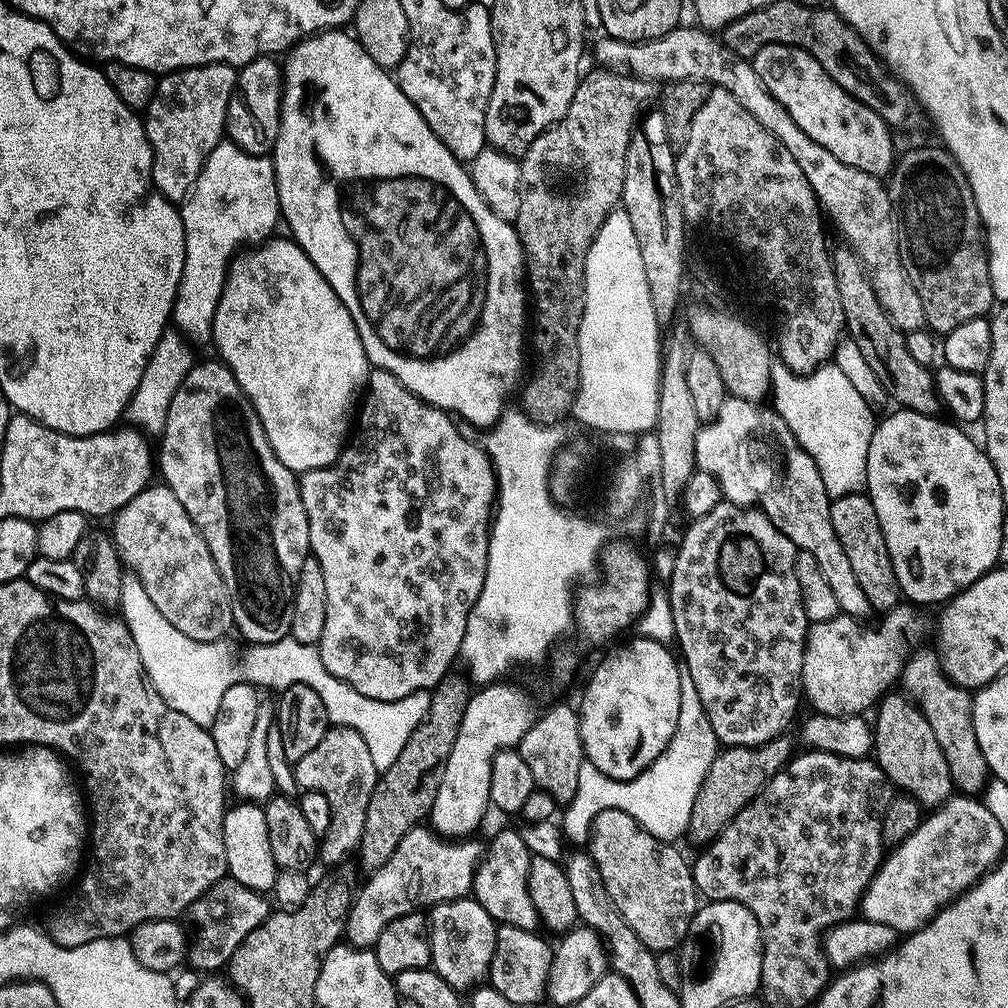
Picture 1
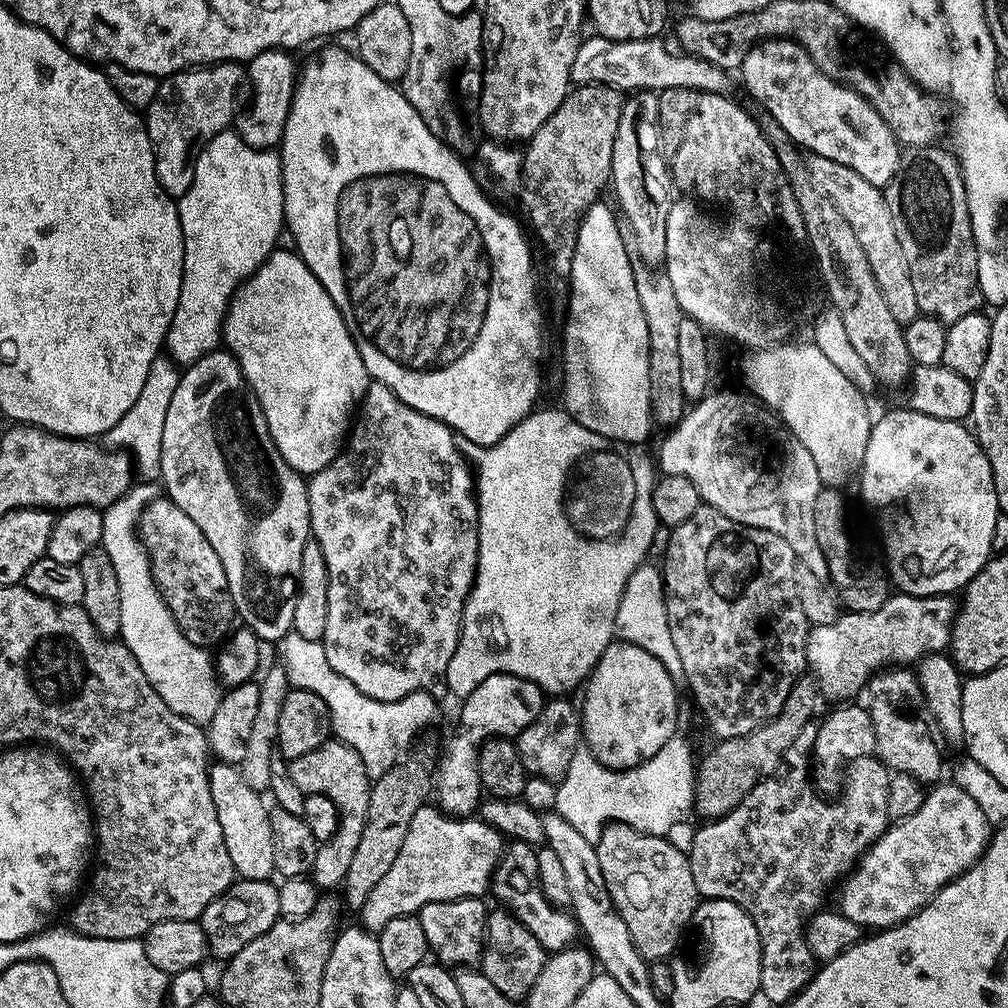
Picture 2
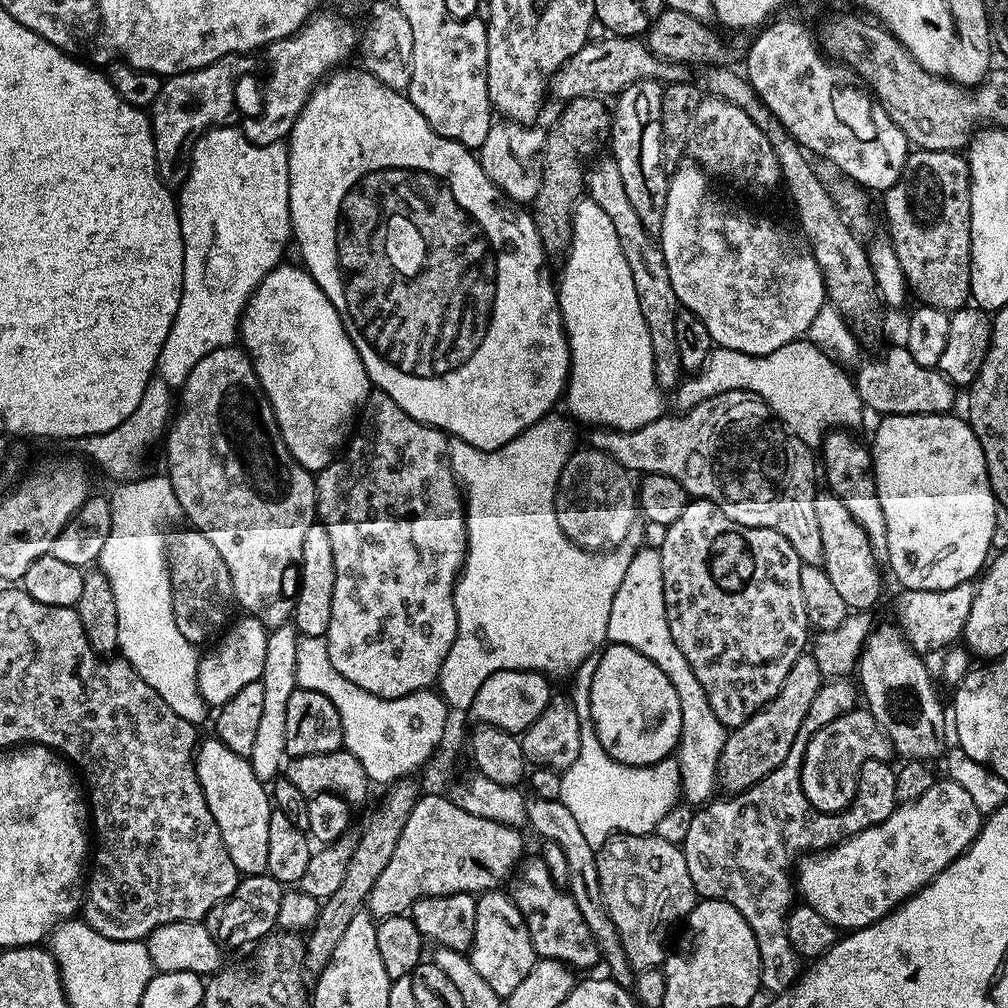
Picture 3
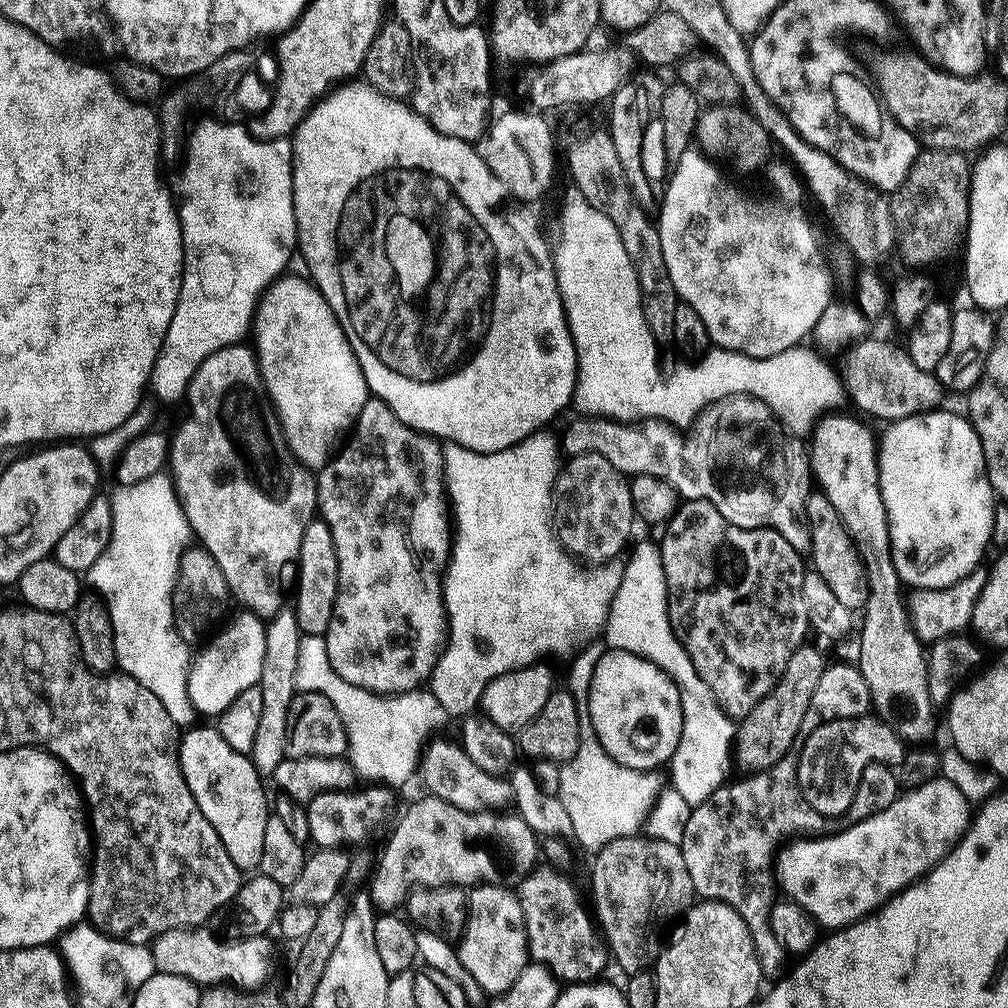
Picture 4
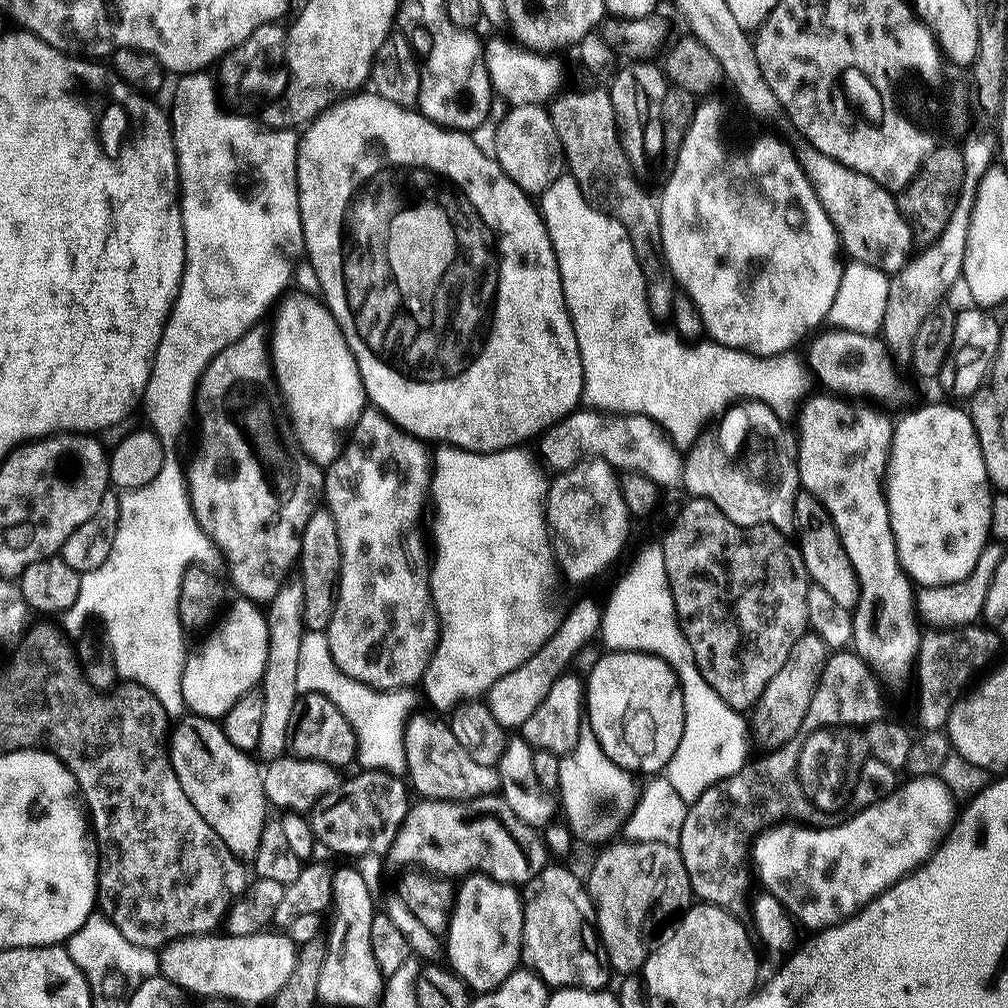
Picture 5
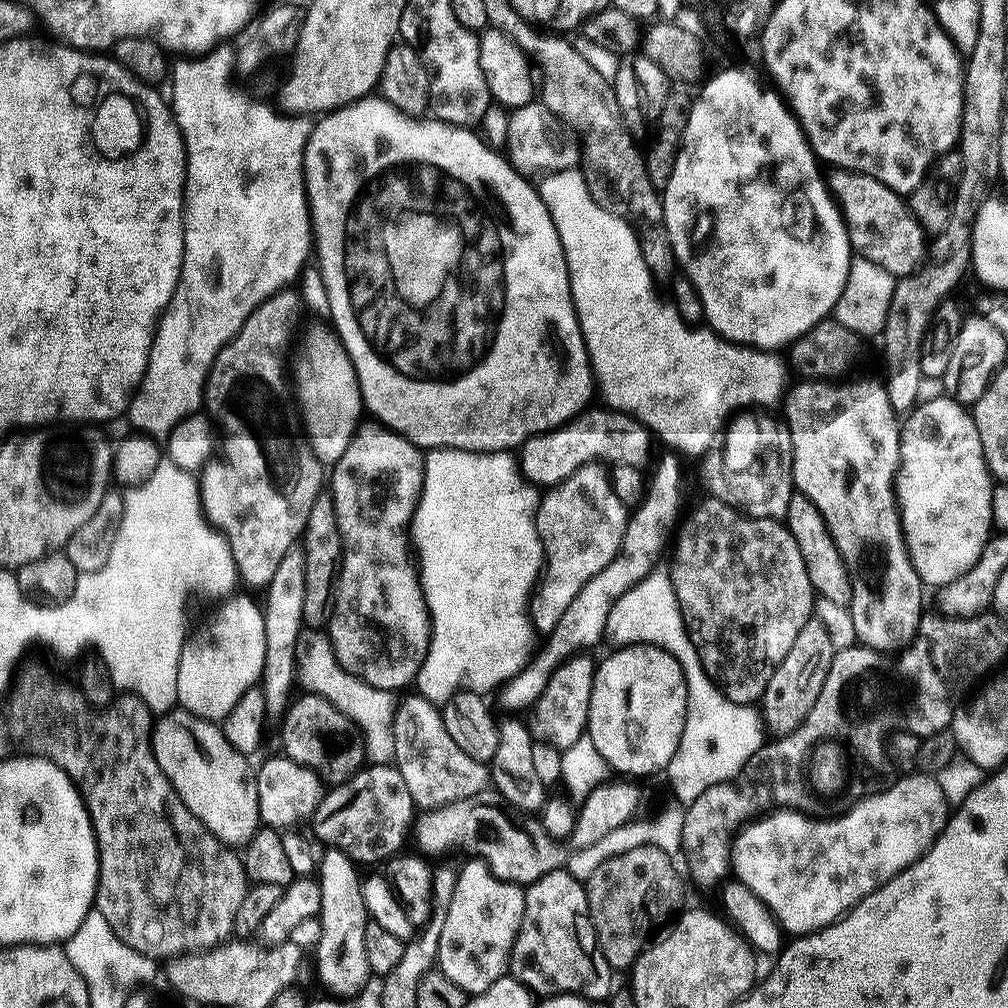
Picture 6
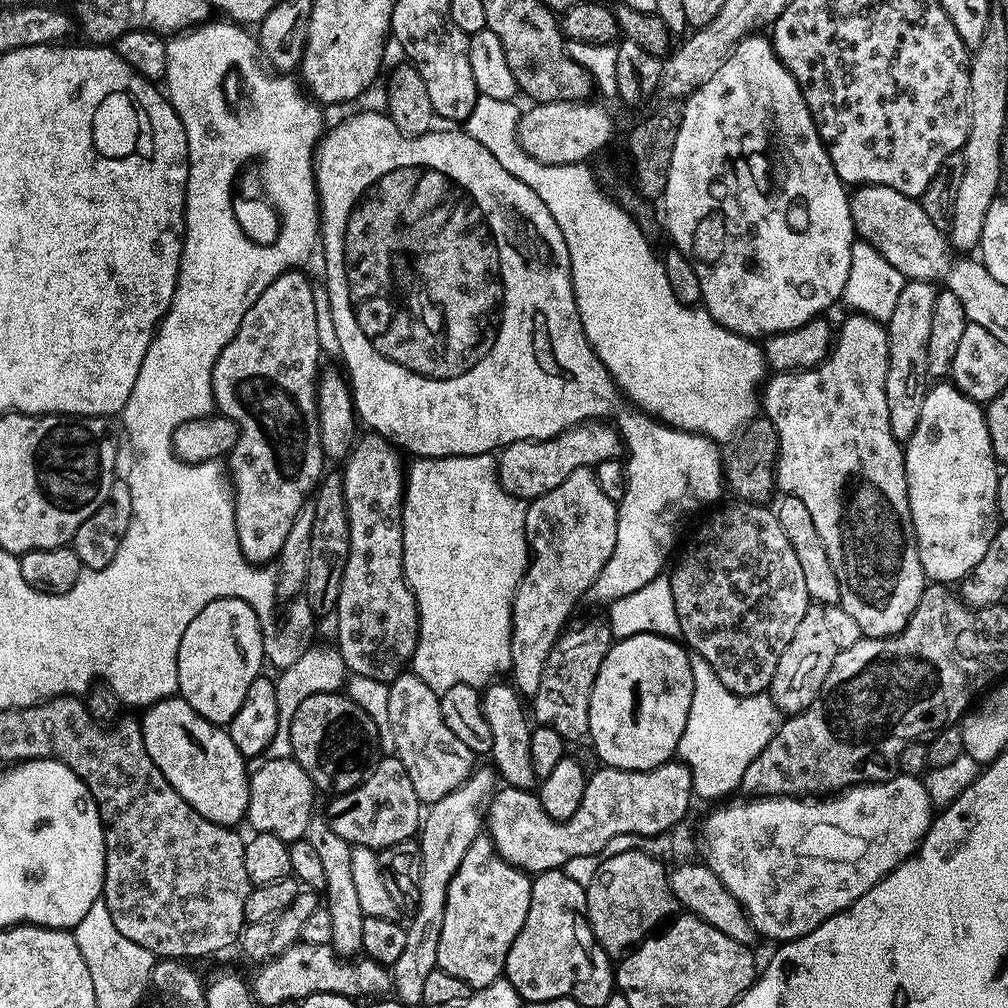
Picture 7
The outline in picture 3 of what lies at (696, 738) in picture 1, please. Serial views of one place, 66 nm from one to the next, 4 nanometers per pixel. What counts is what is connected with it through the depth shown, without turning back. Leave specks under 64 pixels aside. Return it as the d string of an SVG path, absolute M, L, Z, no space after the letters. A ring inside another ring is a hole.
M587 698L577 703L578 730L582 730L582 747L578 749L578 758L562 774L562 790L560 801L574 814L578 827L582 830L586 842L599 849L610 836L623 834L625 836L647 836L655 833L660 826L660 820L677 803L681 795L680 766L675 759L659 760L656 764L648 764L645 768L638 768L635 764L623 764L606 754L604 747L598 742L598 734L592 725L590 702Z

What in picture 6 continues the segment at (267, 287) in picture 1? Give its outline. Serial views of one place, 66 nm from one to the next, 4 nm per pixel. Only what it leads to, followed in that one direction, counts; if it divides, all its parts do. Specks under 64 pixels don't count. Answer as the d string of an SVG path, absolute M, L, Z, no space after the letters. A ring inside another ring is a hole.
M316 332L309 338L304 361L300 364L300 384L298 380L298 400L306 438L316 457L325 466L336 464L338 458L346 454L350 438L362 423L360 412L365 411L354 362L339 336L328 332Z

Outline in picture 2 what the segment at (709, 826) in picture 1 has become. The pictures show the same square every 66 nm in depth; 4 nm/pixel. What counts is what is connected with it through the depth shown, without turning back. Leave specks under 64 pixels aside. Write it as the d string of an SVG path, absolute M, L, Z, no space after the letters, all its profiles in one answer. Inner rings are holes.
M801 678L796 681L796 684L790 690L782 710L775 718L767 720L758 730L754 730L742 738L720 740L717 743L717 748L699 765L696 776L696 795L694 797L695 815L700 815L699 819L704 822L725 816L730 810L734 810L734 806L738 806L738 802L742 802L742 798L746 798L746 794L750 794L750 790L754 790L754 786L758 786L758 782L762 782L767 776L773 776L780 769L780 765L784 763L784 752L790 750L790 746L794 746L794 738L798 737L807 723L814 720L816 700L819 701L820 699L820 689L817 688L816 681L811 678Z

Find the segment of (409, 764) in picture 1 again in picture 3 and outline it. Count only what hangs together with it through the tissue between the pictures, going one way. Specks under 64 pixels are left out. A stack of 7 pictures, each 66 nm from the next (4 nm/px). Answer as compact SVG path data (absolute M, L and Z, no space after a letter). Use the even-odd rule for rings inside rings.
M405 778L396 781L387 789L384 801L376 808L376 813L368 822L368 829L359 833L354 858L350 858L350 866L346 869L346 878L342 878L342 886L330 894L328 900L320 905L320 913L315 924L307 933L304 943L304 974L314 982L326 970L330 958L334 958L334 950L342 938L343 932L350 926L354 914L358 914L366 904L370 890L374 890L374 882L378 882L382 870L386 870L386 862L390 862L390 854L394 854L394 846L402 834L402 826L406 826L406 818L410 818L410 810L414 810L418 799L415 779Z

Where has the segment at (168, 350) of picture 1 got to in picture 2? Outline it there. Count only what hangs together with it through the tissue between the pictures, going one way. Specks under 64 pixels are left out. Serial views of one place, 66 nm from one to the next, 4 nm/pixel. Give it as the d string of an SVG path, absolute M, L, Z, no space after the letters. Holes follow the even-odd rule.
M156 357L151 363L149 373L146 374L145 385L138 394L138 401L123 415L118 426L112 427L100 437L103 447L109 450L122 449L133 456L137 477L143 483L155 483L160 480L163 423L166 422L167 409L180 381L180 373L171 357Z

